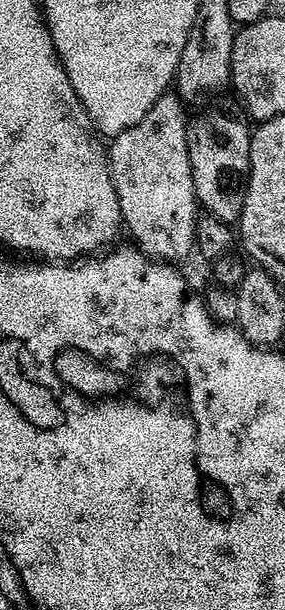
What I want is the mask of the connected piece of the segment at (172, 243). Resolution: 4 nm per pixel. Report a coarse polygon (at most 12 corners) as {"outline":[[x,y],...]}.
{"outline":[[160,96],[108,143],[125,230],[159,261],[196,247],[187,104]]}

